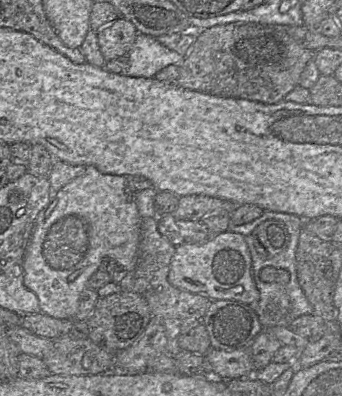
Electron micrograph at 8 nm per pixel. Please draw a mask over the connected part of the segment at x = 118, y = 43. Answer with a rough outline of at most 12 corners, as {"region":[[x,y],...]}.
{"region":[[122,17],[97,31],[106,62],[126,56],[137,35]]}

